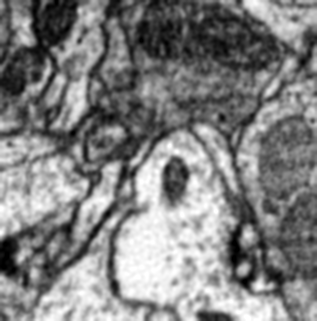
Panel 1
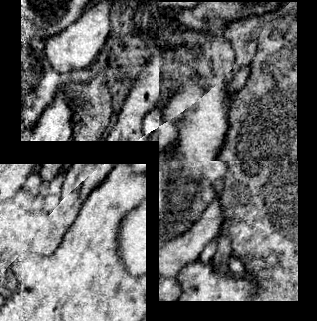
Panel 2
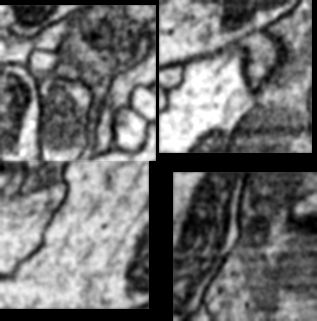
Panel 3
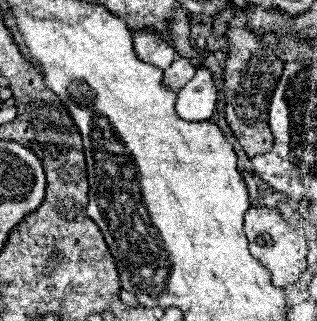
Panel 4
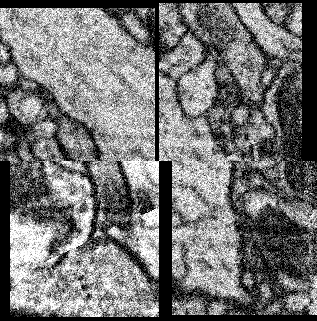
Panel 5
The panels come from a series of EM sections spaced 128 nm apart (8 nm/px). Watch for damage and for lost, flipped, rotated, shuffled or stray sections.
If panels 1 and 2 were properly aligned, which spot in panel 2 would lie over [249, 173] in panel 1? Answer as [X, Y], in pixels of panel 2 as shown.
[230, 155]

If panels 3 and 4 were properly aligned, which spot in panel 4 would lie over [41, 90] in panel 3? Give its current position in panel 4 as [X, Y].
[276, 82]

